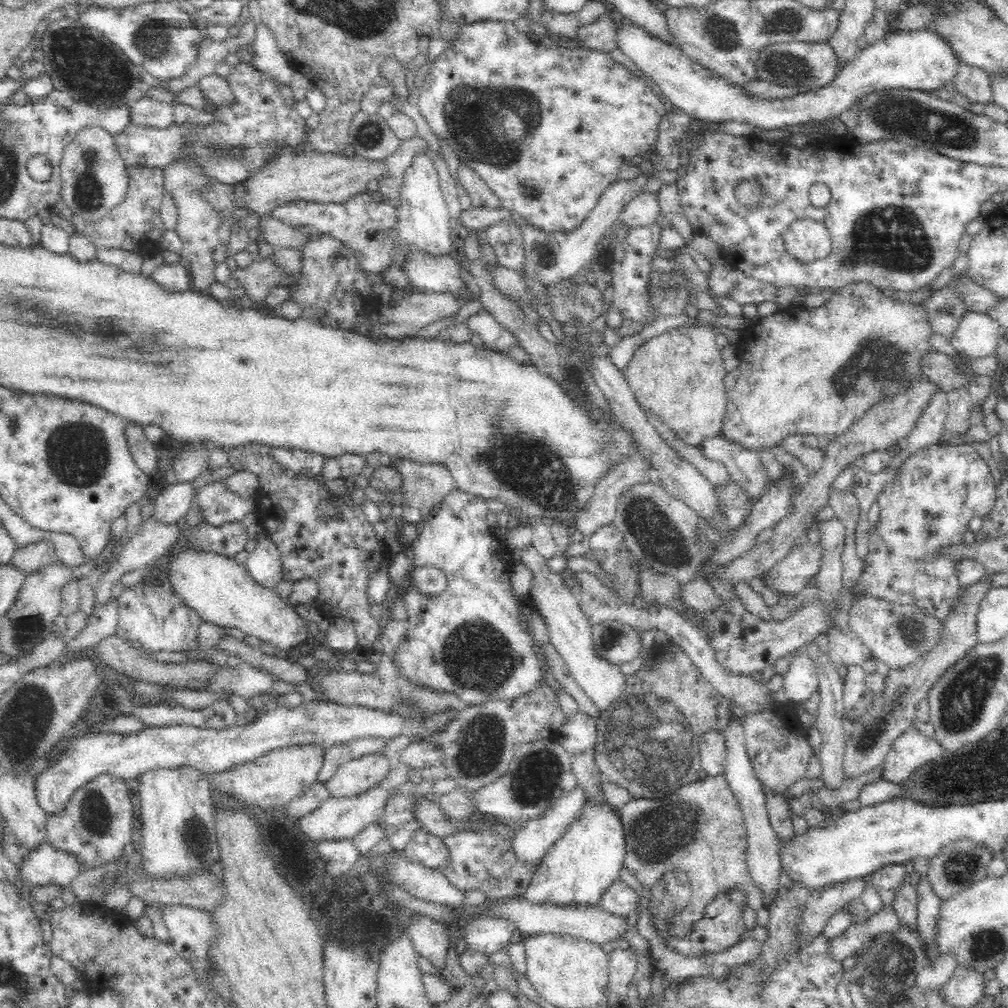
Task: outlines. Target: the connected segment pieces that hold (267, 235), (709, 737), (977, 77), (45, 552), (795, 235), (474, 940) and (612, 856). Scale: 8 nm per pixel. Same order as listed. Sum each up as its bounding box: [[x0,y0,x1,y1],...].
[[258,214,307,249],[698,731,727,776],[951,61,993,105],[10,542,54,576],[780,218,831,264],[458,917,514,958],[523,795,627,904]]

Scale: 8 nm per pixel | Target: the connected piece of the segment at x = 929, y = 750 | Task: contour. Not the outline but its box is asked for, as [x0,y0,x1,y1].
[883,727,942,783]

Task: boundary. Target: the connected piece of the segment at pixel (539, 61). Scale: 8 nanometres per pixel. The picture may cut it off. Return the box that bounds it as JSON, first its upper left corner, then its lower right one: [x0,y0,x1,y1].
[414,20,668,234]

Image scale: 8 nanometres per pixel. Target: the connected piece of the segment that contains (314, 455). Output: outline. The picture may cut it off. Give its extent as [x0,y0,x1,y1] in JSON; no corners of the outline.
[264,444,325,478]

